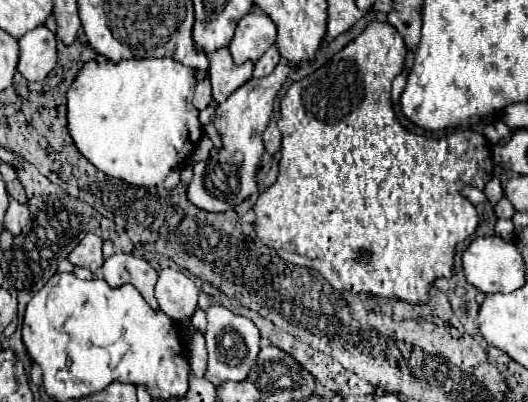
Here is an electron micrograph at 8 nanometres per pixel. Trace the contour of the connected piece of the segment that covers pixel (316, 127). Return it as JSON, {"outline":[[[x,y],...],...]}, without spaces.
{"outline":[[[371,21],[365,31],[355,37],[349,45],[345,45],[337,55],[333,55],[323,67],[313,71],[301,81],[295,81],[279,105],[279,119],[277,127],[283,135],[281,141],[281,161],[279,161],[279,175],[277,181],[259,195],[253,211],[257,215],[255,219],[255,233],[257,237],[271,249],[279,253],[281,259],[287,263],[299,265],[299,267],[311,267],[317,269],[337,291],[351,291],[351,293],[371,293],[381,297],[397,297],[401,301],[409,301],[413,305],[425,303],[429,299],[429,287],[433,279],[437,277],[451,277],[453,275],[453,257],[455,257],[455,245],[459,241],[465,241],[471,233],[477,229],[477,211],[469,199],[461,195],[465,187],[465,171],[467,171],[467,185],[485,185],[493,175],[493,161],[491,161],[491,149],[489,141],[479,135],[477,131],[469,127],[459,127],[449,131],[443,137],[425,137],[407,131],[401,127],[401,123],[395,117],[395,111],[391,107],[391,81],[397,73],[403,69],[407,47],[403,43],[403,37],[397,33],[397,29],[387,21]]]}

